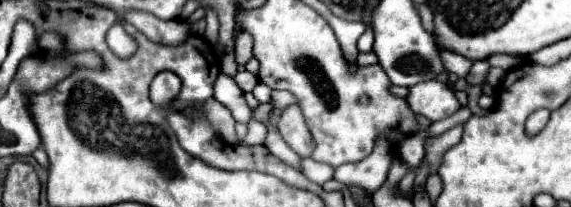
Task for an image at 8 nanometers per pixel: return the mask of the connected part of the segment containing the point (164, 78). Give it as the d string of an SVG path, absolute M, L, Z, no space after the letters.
M162 71L150 85L150 97L156 105L168 105L180 93L180 79L172 71Z

